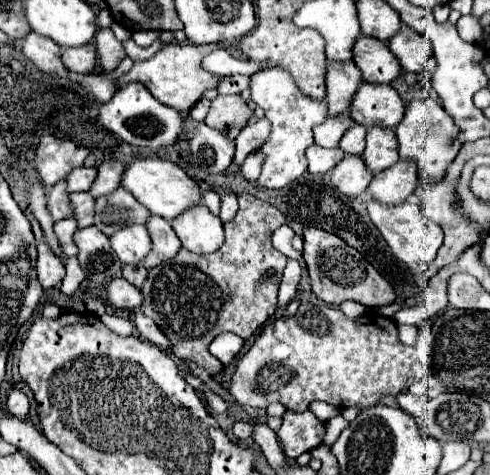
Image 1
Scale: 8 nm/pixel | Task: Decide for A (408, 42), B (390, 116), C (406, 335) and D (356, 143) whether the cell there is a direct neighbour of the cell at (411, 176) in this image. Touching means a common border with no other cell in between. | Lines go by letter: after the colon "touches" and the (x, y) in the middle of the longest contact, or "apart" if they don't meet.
A: apart
B: apart
C: apart
D: apart

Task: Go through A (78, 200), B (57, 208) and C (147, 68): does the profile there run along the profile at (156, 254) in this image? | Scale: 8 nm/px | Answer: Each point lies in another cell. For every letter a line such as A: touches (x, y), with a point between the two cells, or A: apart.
A: apart
B: apart
C: apart

